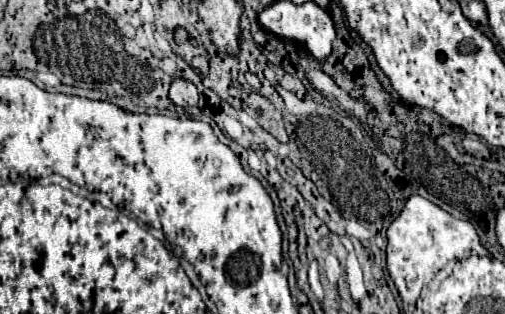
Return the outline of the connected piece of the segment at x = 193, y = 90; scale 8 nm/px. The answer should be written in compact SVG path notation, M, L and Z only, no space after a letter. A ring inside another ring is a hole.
M175 78L169 86L169 100L175 104L175 106L195 106L197 100L199 100L199 94L197 94L197 86L189 80L183 80L183 78Z

